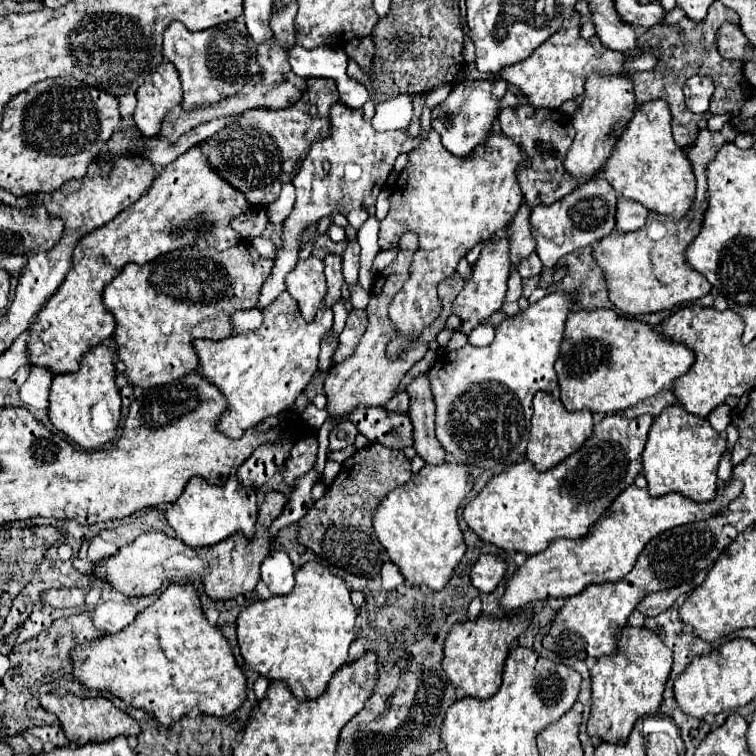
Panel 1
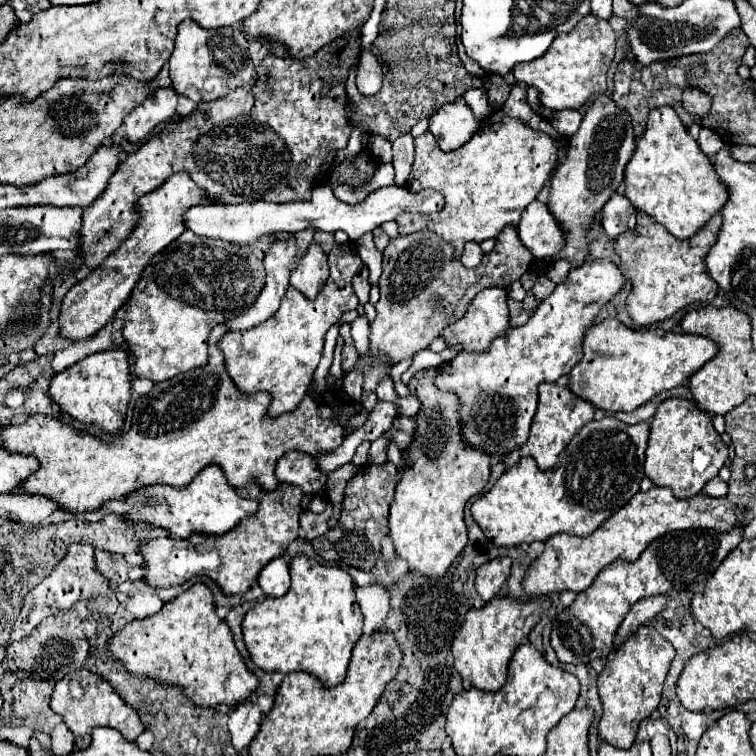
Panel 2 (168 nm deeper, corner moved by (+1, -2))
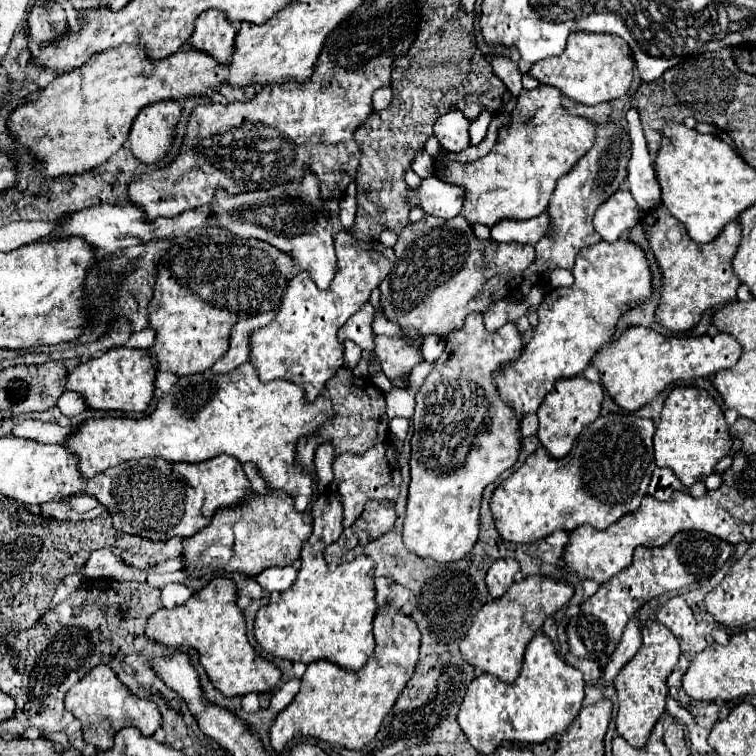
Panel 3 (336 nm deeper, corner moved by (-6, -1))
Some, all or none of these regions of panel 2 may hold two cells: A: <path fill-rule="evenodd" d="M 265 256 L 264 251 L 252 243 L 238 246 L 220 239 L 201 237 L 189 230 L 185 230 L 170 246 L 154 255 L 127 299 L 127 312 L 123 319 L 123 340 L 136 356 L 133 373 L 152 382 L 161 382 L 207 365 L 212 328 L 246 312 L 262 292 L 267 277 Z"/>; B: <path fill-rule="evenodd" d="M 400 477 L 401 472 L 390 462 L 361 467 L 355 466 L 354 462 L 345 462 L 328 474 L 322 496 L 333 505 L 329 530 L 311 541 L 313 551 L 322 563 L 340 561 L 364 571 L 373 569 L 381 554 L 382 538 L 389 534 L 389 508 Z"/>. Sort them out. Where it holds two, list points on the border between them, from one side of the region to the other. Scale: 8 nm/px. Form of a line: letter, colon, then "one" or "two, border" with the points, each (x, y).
A: one
B: two, border (361, 467), (345, 485), (341, 513), (337, 522), (330, 530)

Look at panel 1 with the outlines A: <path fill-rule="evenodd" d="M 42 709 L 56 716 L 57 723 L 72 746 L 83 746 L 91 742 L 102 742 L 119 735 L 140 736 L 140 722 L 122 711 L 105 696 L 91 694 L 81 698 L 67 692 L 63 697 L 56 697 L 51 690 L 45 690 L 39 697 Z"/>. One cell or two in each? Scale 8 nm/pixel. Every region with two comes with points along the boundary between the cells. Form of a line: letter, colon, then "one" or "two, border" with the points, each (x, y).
A: one

